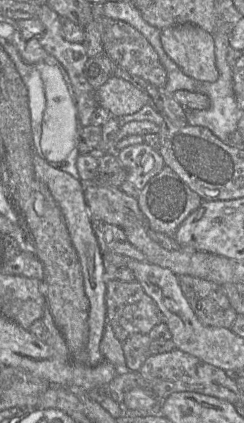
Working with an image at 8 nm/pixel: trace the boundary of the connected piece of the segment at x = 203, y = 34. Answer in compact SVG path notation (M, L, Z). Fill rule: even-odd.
M193 24L176 25L161 29L161 42L167 55L186 75L203 82L218 79L212 34Z

